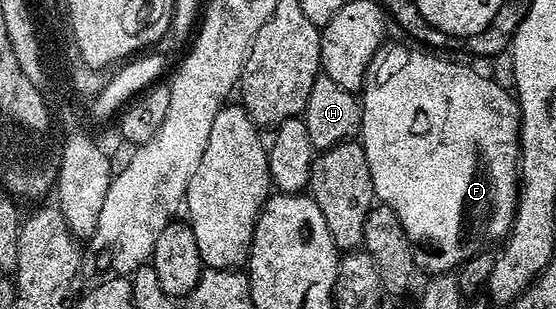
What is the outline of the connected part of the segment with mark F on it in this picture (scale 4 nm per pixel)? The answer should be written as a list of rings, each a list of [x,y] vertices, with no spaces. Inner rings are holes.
[[[392,47],[387,50],[381,49],[377,51],[376,56],[370,61],[368,72],[364,78],[364,86],[362,88],[362,98],[359,100],[361,109],[361,125],[358,134],[359,142],[364,148],[366,153],[366,161],[370,165],[370,177],[372,178],[372,194],[383,206],[394,209],[394,213],[398,217],[398,221],[402,221],[402,229],[408,234],[408,240],[413,243],[417,248],[425,247],[426,250],[418,255],[418,263],[421,268],[424,267],[430,271],[428,273],[452,273],[457,270],[461,265],[467,262],[468,259],[474,257],[481,251],[491,248],[496,243],[508,238],[509,231],[512,230],[512,222],[516,216],[516,197],[518,194],[518,172],[520,170],[520,104],[516,102],[515,94],[507,86],[503,87],[500,83],[495,83],[492,79],[487,79],[480,71],[475,71],[472,67],[467,67],[464,63],[451,63],[448,59],[443,59],[442,56],[436,55],[440,53],[429,53],[427,50],[415,51],[412,47]]]

